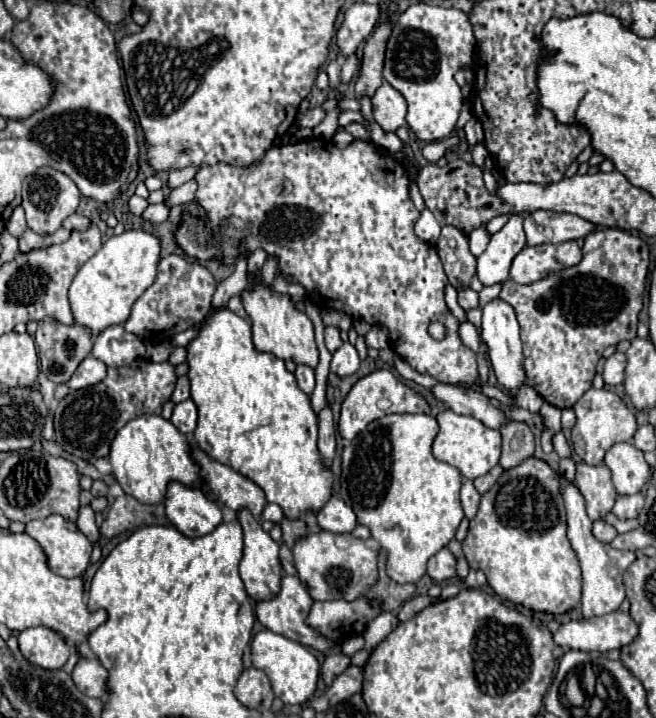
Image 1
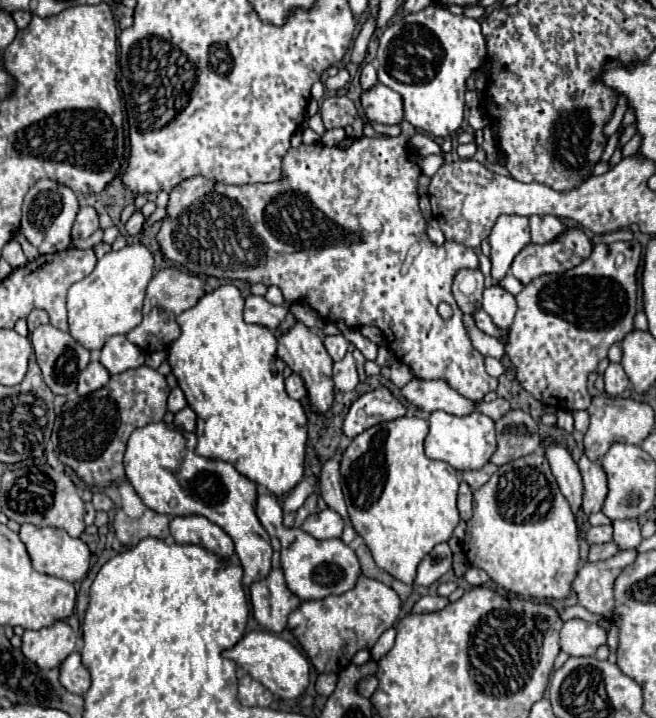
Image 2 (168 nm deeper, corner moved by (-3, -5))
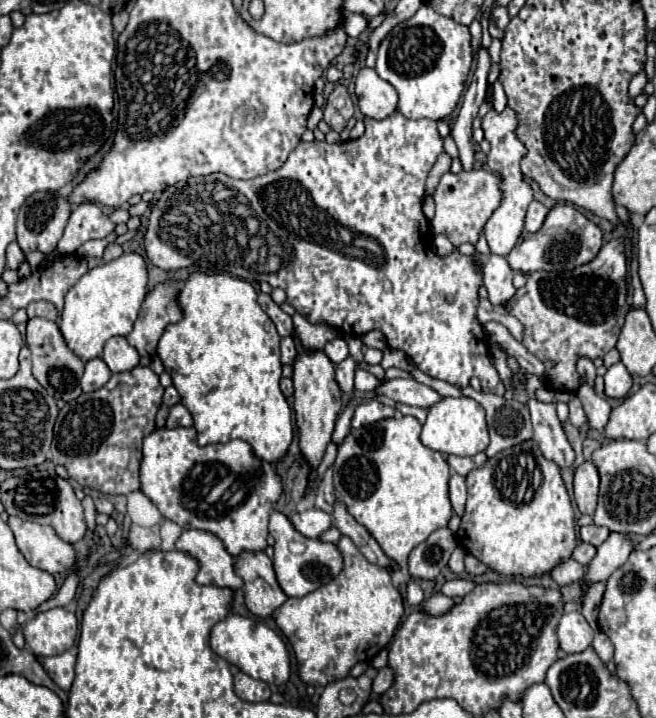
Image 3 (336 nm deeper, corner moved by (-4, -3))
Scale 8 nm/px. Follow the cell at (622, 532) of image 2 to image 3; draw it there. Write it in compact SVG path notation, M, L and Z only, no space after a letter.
M611 533L609 539L597 547L597 555L593 557L593 561L587 565L587 573L585 573L585 585L589 583L605 583L613 571L617 571L629 557L629 553L633 551L631 541L627 535L623 533Z

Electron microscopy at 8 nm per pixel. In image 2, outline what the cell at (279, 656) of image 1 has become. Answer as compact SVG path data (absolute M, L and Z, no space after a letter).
M250 631L246 633L234 649L226 651L224 657L236 661L242 669L246 669L256 681L260 681L266 689L270 689L280 699L296 699L300 697L310 685L310 663L306 655L296 649L286 639L268 633L268 631Z

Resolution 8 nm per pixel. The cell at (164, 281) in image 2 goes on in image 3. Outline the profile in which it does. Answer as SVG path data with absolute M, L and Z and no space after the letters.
M169 281L159 283L151 293L147 293L127 341L139 351L139 355L153 357L165 327L181 321L181 317L181 309L175 303L175 289Z

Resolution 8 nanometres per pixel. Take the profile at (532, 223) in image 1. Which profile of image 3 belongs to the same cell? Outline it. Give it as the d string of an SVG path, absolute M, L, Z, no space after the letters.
M531 201L529 209L527 209L527 215L525 215L525 231L529 231L529 233L539 231L539 227L543 225L543 221L545 221L545 217L547 217L547 211L549 211L549 209L547 209L543 203Z

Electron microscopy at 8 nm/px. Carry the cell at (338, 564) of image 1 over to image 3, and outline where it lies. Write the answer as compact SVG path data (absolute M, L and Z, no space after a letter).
M273 511L269 517L269 533L275 539L275 545L273 545L273 549L275 549L275 555L273 555L275 577L287 597L303 597L303 595L319 589L321 585L329 583L343 569L343 557L341 557L337 545L303 537L291 525L291 521L279 511Z

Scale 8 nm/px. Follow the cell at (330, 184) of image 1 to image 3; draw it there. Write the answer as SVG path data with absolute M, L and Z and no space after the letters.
M393 111L389 117L377 121L371 117L365 117L365 133L355 141L341 141L341 143L327 143L327 141L313 141L313 143L299 143L297 149L289 155L289 159L283 163L281 169L255 177L255 179L233 179L223 173L211 173L205 177L191 177L187 181L179 181L177 185L169 185L159 201L151 207L147 231L145 231L145 253L149 261L161 269L175 271L181 267L197 267L207 273L231 273L235 277L241 277L245 281L267 281L271 287L281 287L287 293L287 303L295 307L297 313L301 313L309 323L315 325L331 325L347 335L363 335L367 331L381 331L387 339L387 345L391 349L401 349L407 353L407 357L421 369L423 373L443 379L457 387L467 387L471 377L479 377L481 389L491 391L501 381L497 369L493 363L489 363L489 349L485 341L485 331L477 321L477 289L481 285L481 271L475 269L471 263L471 257L461 255L459 251L453 251L447 257L439 257L433 249L433 235L429 229L429 221L421 211L421 201L425 195L425 179L435 165L439 153L443 151L443 137L437 131L437 123L429 119L407 119L399 111Z

